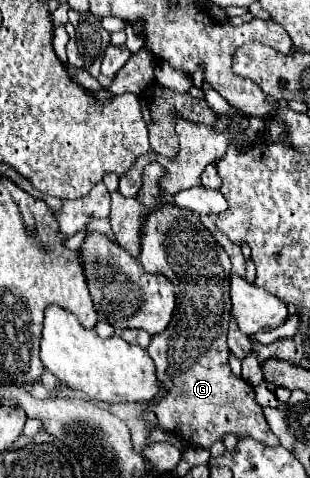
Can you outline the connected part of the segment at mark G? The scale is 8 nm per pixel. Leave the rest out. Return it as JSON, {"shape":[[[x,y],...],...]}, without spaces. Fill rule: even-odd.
{"shape":[[[149,163],[143,169],[143,185],[137,193],[137,199],[143,203],[147,213],[143,215],[143,231],[141,231],[141,253],[139,263],[145,267],[147,273],[161,273],[165,275],[173,287],[177,297],[177,307],[173,311],[173,319],[169,327],[153,335],[147,353],[155,363],[155,375],[161,385],[161,391],[165,391],[165,397],[157,397],[149,409],[143,413],[143,421],[179,435],[193,447],[209,449],[215,441],[221,441],[225,433],[233,435],[251,435],[255,441],[263,445],[279,445],[279,439],[271,433],[265,417],[263,407],[255,403],[253,387],[243,381],[241,377],[233,375],[227,363],[229,347],[227,347],[227,329],[229,329],[229,315],[231,315],[231,299],[229,299],[229,281],[231,281],[231,259],[223,251],[223,247],[213,239],[213,235],[203,227],[199,221],[199,215],[191,211],[187,213],[181,207],[175,207],[175,203],[165,201],[161,181],[167,171],[159,163]]]}

